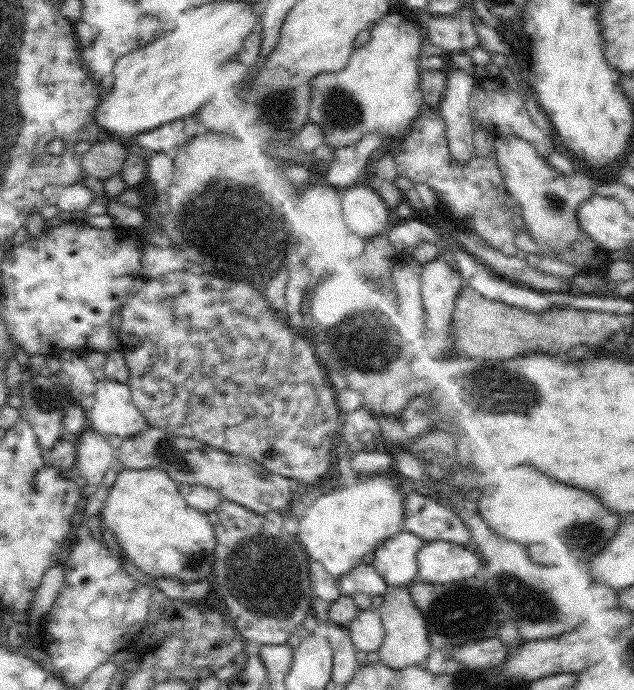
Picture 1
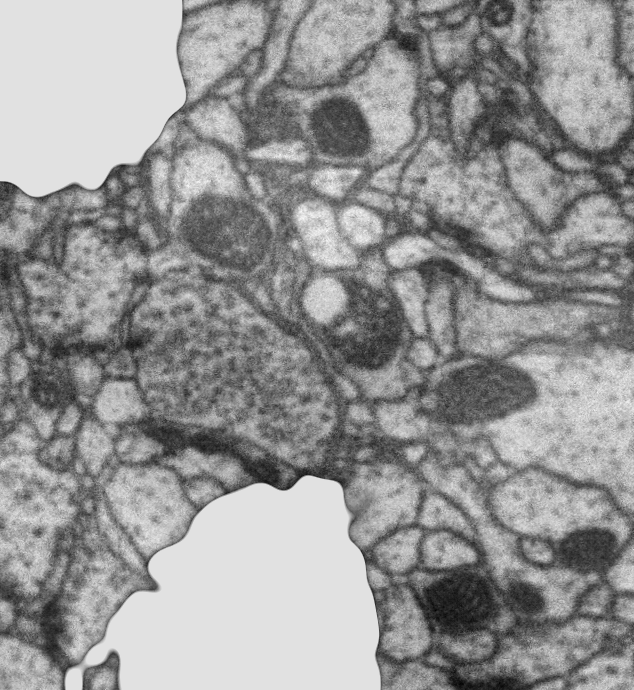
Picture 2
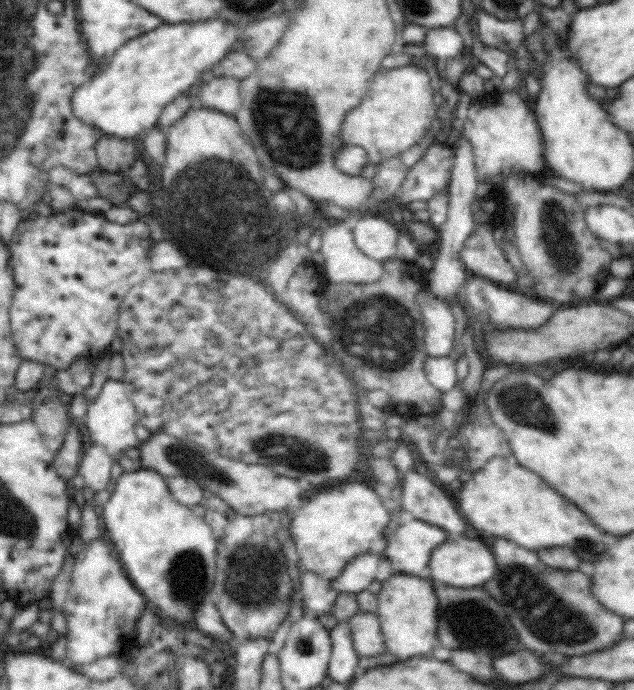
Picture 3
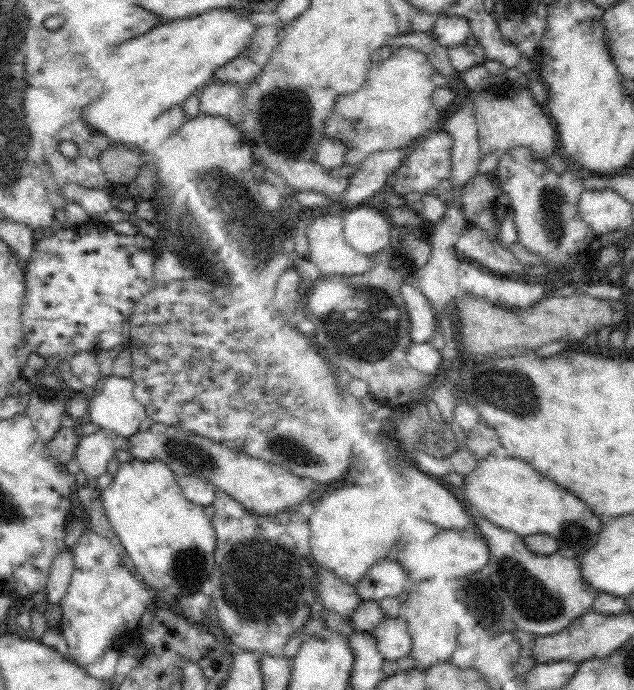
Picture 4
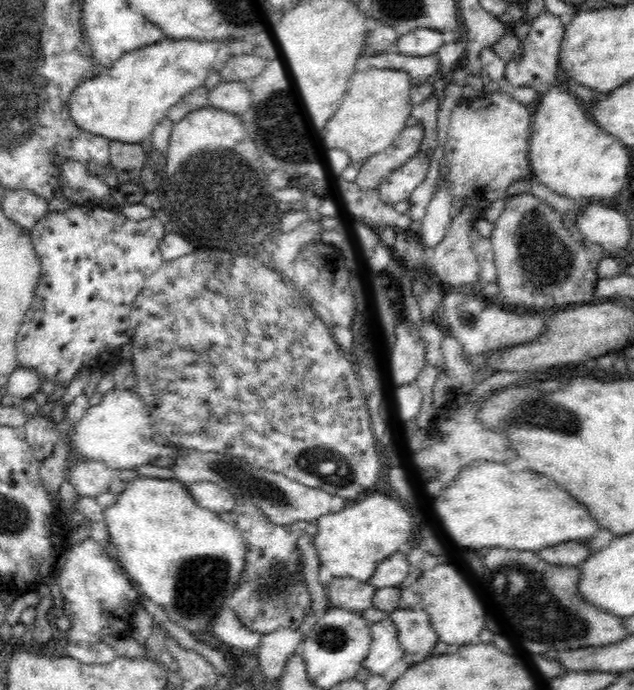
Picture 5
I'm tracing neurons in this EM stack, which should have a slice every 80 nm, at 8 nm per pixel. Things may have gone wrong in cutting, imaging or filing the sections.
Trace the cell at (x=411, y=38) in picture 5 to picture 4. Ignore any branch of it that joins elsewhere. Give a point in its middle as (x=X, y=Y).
(x=452, y=32)

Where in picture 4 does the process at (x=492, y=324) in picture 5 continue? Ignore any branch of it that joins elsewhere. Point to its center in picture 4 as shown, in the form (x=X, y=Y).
(x=472, y=279)

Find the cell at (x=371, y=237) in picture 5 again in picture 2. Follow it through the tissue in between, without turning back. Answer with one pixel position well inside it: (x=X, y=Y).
(x=363, y=227)

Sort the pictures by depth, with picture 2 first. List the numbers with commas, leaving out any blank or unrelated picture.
2, 1, 4, 3, 5

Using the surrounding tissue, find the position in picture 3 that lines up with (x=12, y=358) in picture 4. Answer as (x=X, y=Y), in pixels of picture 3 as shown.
(x=6, y=359)

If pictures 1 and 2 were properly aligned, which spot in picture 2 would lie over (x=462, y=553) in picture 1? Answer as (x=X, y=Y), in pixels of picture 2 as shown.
(x=467, y=546)

